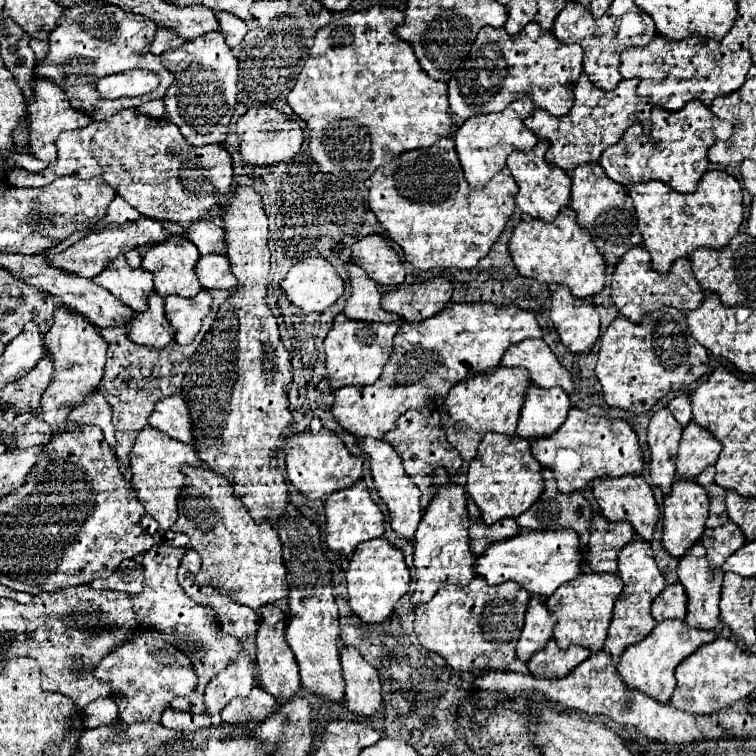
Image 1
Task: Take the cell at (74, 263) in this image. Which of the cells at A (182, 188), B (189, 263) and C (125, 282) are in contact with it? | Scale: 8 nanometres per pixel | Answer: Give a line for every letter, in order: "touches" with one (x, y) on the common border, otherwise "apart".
A: touches (151, 217)
B: touches (161, 240)
C: touches (108, 265)

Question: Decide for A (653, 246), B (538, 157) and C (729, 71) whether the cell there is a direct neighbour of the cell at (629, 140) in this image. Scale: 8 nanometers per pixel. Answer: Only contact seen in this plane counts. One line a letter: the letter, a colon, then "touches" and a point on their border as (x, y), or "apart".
A: touches (670, 186)
B: apart
C: touches (684, 105)

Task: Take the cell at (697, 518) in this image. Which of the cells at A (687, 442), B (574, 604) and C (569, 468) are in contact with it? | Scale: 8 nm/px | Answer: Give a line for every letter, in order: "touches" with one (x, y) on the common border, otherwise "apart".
A: touches (686, 478)
B: apart
C: apart

